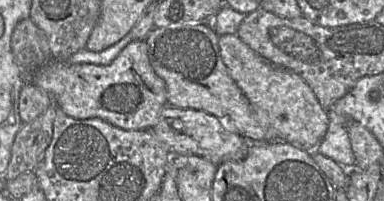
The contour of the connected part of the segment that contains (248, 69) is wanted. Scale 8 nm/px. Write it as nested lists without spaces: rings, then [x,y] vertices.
[[[237,35],[218,36],[218,46],[223,64],[256,109],[257,119],[269,120],[280,133],[283,142],[306,151],[314,150],[328,130],[328,115],[304,79],[262,57]]]

